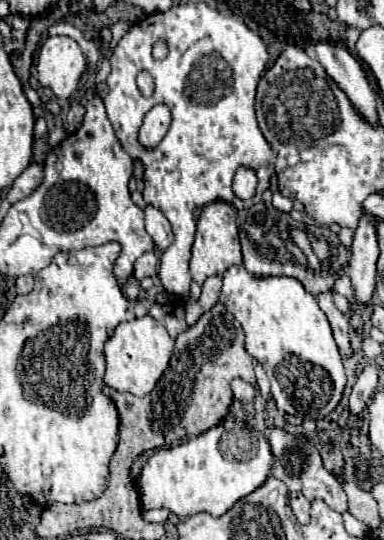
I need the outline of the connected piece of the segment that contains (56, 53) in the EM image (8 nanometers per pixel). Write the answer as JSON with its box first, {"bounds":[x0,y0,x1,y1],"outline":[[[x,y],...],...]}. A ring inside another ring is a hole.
{"bounds":[38,36,86,98],"outline":[[[50,36],[38,54],[38,82],[58,98],[68,98],[86,68],[80,46],[70,36]]]}

